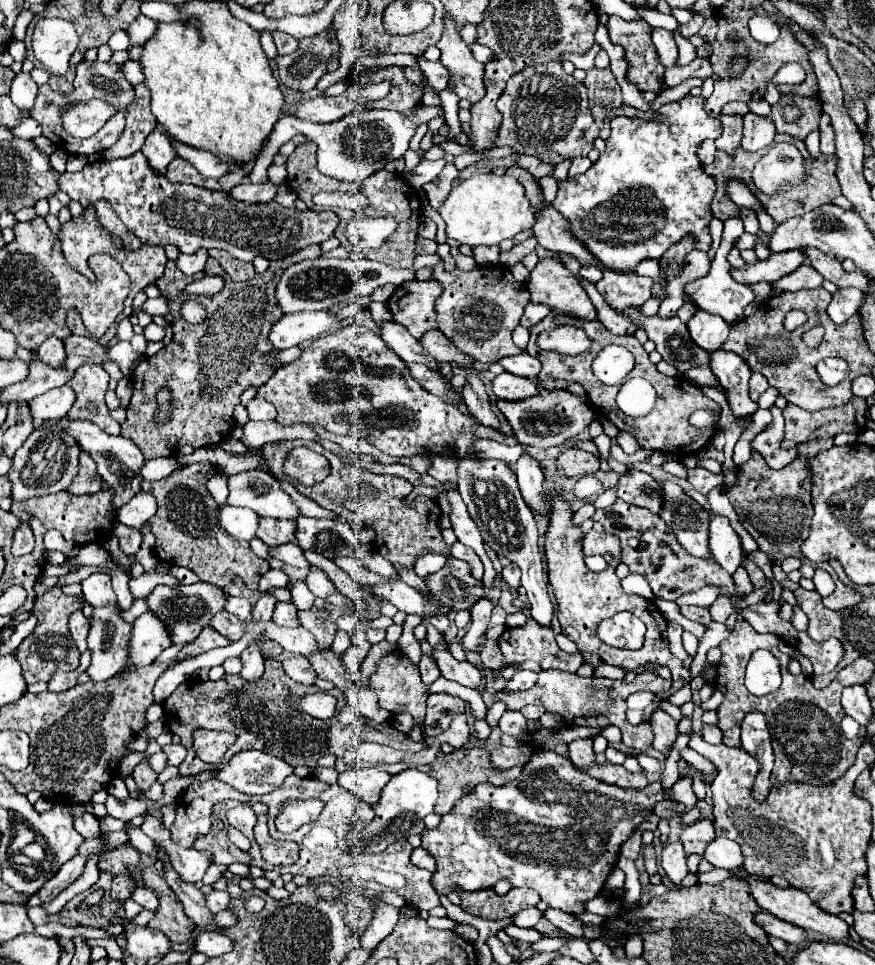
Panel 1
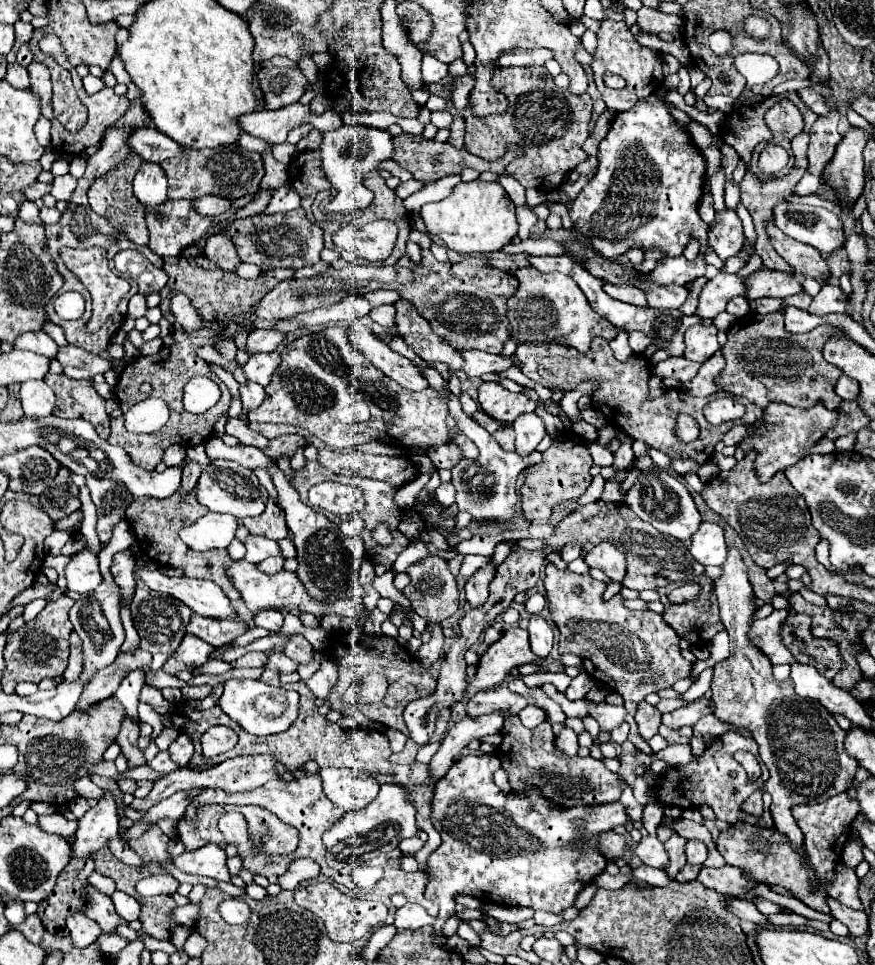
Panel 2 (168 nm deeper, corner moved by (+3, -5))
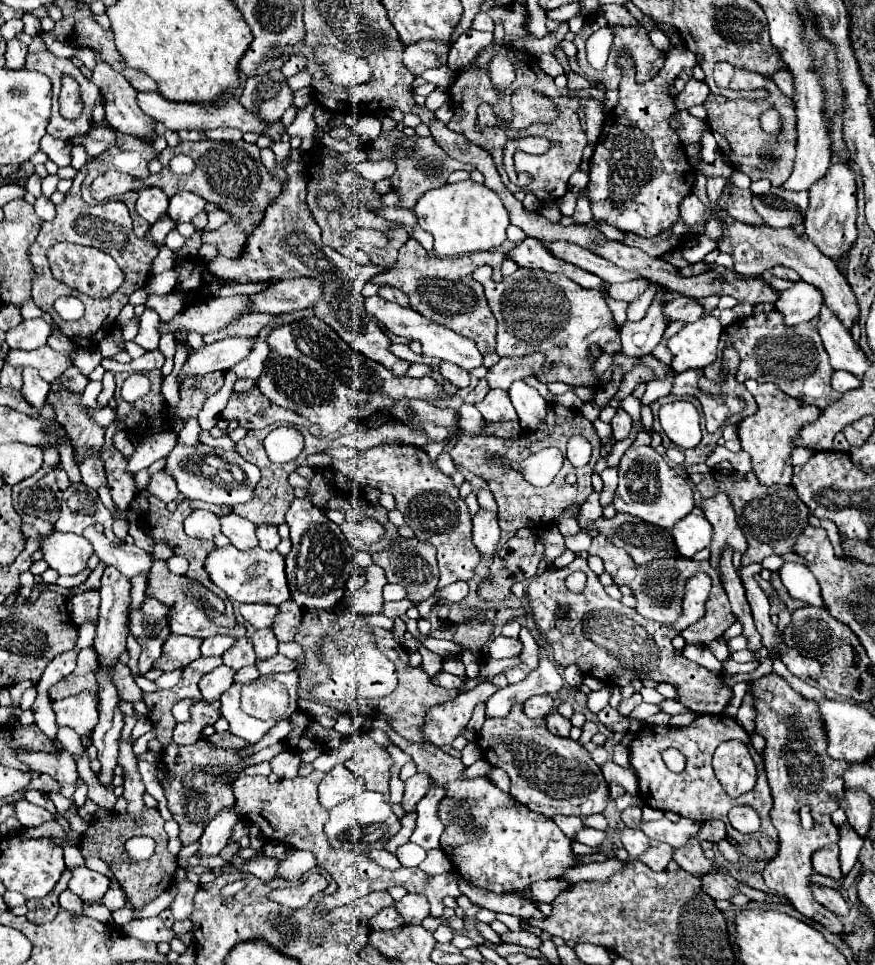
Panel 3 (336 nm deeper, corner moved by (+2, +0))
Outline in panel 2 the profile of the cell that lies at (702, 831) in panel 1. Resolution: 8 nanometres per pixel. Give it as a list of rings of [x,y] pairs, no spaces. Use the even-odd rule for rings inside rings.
[[[672,835],[664,843],[664,847],[666,847],[668,855],[670,855],[670,865],[666,869],[666,873],[670,877],[676,877],[680,873],[680,869],[686,865],[686,843],[688,843],[688,839],[684,839],[680,835]]]

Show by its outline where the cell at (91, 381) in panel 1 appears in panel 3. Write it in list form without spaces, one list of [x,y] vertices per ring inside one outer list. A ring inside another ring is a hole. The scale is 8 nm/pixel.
[[[59,380],[51,384],[49,402],[55,408],[57,422],[65,428],[71,444],[73,444],[73,460],[75,464],[83,462],[91,454],[103,452],[105,430],[99,428],[87,414],[87,406],[79,404],[79,394],[71,394],[59,386]]]

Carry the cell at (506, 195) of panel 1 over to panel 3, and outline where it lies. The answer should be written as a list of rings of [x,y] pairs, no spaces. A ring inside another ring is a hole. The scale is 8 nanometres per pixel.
[[[473,180],[435,188],[417,200],[413,210],[419,226],[433,234],[435,252],[439,256],[463,256],[471,252],[495,250],[507,238],[505,230],[509,226],[509,214],[501,198],[485,184],[475,184]]]

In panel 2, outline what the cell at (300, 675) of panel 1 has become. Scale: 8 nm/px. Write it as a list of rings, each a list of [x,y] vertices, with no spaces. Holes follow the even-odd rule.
[[[272,651],[268,655],[268,663],[266,663],[264,669],[272,669],[276,673],[296,673],[298,671],[298,663],[294,663],[282,651]]]

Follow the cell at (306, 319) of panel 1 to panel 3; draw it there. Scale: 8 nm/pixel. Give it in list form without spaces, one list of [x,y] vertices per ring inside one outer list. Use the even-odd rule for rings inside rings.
[[[225,338],[215,344],[203,346],[199,350],[193,350],[189,358],[185,360],[181,372],[179,372],[179,384],[183,384],[189,376],[203,376],[209,372],[227,372],[237,362],[241,362],[253,346],[253,338]]]

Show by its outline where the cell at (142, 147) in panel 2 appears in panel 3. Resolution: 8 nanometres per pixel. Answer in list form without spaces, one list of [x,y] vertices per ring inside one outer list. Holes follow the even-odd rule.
[[[99,126],[99,128],[91,128],[87,134],[83,134],[79,138],[71,138],[69,142],[73,146],[83,146],[87,156],[97,156],[97,154],[109,150],[117,142],[117,136],[115,136],[113,128]]]

